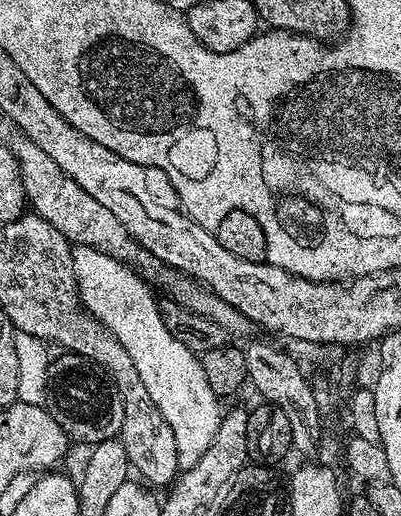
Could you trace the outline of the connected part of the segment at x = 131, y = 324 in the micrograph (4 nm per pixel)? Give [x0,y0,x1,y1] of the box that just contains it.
[71,245,225,467]

